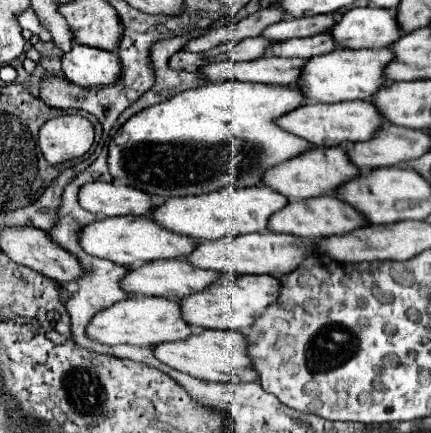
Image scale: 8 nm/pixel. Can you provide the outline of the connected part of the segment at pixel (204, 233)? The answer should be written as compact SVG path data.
M252 186L252 188L220 188L204 196L180 196L168 198L164 204L152 210L150 218L162 224L164 228L190 236L194 240L222 240L238 238L250 232L266 232L268 218L282 210L288 204L288 198L280 192L274 192L270 186Z

